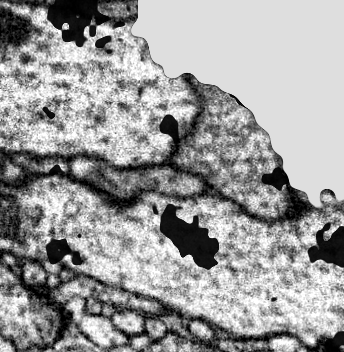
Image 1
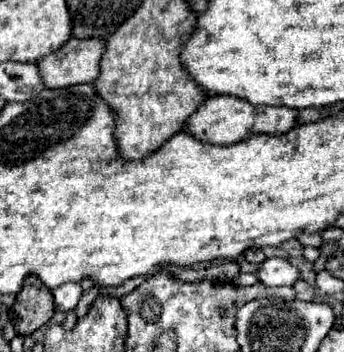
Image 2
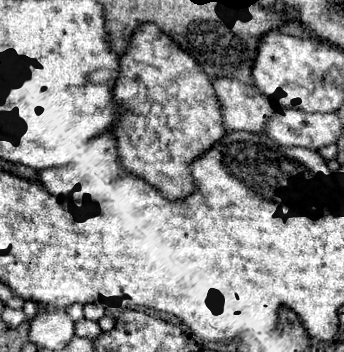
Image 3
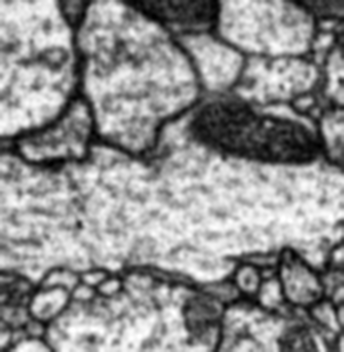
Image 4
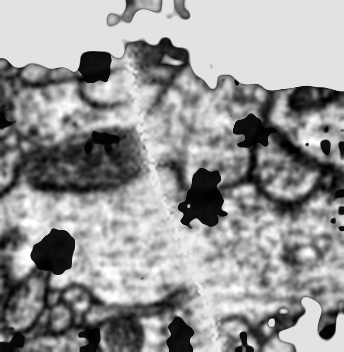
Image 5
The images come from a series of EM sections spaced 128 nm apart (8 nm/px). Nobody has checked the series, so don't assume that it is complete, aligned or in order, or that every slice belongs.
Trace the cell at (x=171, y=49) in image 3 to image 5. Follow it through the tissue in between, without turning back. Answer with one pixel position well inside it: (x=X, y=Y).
(x=206, y=122)

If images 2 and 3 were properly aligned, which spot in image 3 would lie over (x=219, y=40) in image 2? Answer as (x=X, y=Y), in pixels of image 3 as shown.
(x=122, y=85)

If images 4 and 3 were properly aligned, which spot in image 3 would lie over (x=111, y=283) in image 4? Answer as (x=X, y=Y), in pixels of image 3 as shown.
(x=105, y=322)

